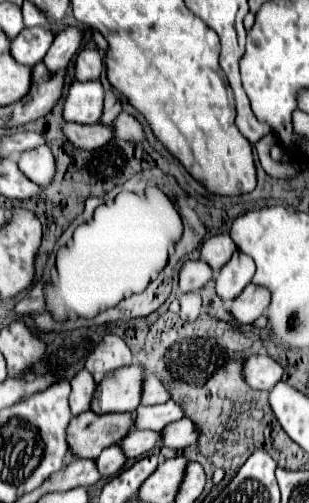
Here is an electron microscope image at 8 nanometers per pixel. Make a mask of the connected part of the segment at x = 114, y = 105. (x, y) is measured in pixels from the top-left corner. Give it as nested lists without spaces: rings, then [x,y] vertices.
[[[112,90],[106,92],[106,104],[104,104],[104,116],[102,116],[102,124],[112,124],[114,116],[122,112],[122,98],[118,94],[114,94]]]

